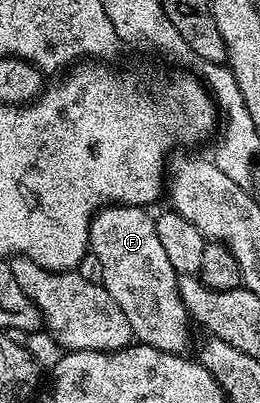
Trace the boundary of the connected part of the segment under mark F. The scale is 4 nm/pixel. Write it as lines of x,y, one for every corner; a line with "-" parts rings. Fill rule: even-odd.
112,204
100,209
91,220
89,250
101,260
103,273
102,286
117,300
121,312
125,312
125,320
129,320
132,335
142,345
163,350
166,354
183,354
191,342
193,323
187,316
187,309
179,295
179,281
169,264
169,256
165,256
165,247
157,237
155,218
147,215
148,211
138,204

